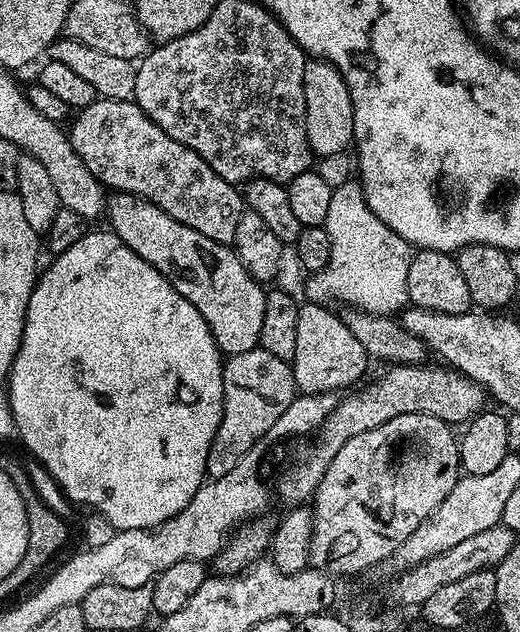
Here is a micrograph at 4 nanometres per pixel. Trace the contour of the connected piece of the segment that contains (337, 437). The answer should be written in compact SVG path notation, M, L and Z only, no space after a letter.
M432 363L423 364L398 364L388 369L386 376L381 376L370 388L362 390L358 396L349 396L342 399L332 414L325 419L319 431L301 448L301 453L282 470L277 476L277 488L275 484L275 496L285 503L285 506L305 506L312 501L323 474L327 474L327 466L331 466L331 458L343 450L343 446L355 434L363 434L367 430L375 430L375 426L383 426L383 422L391 422L391 418L399 418L399 414L431 414L450 426L464 426L474 420L486 407L487 393L482 385L476 384L472 378L463 375L452 366L440 366L432 368Z

